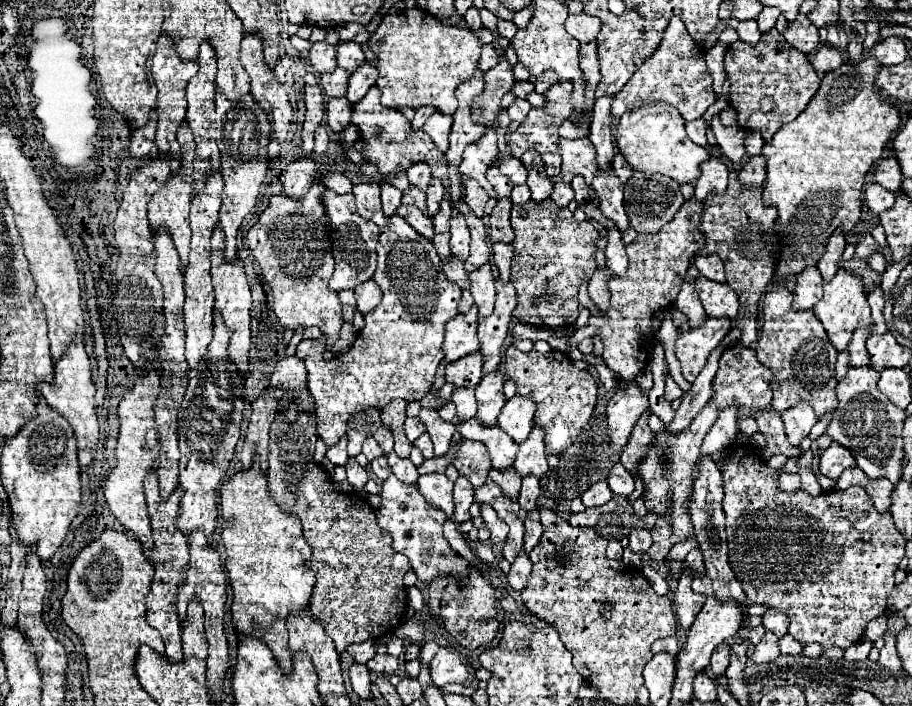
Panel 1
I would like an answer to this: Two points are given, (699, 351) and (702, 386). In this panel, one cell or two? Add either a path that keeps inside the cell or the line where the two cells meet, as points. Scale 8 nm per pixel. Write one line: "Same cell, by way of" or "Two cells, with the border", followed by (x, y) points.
Two cells, with the border (691, 383), (694, 382), (698, 374), (704, 369), (708, 356), (718, 347), (718, 344), (722, 343)

